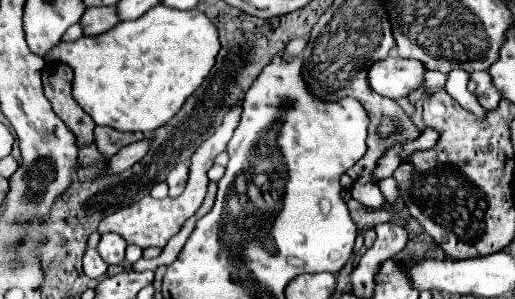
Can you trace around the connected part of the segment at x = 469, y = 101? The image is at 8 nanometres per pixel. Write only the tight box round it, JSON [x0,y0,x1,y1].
[445,70,485,116]

